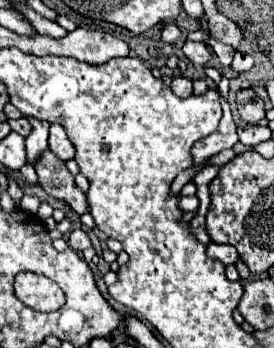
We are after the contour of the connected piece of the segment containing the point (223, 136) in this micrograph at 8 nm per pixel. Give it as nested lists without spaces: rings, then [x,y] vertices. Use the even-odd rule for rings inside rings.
[[[218,93],[223,111],[222,121],[220,121],[220,127],[218,127],[212,135],[208,135],[208,137],[200,139],[198,143],[194,143],[194,147],[192,147],[192,161],[194,161],[196,167],[204,165],[204,161],[206,161],[208,157],[220,153],[220,151],[224,151],[224,149],[230,149],[230,147],[238,141],[236,125],[234,125],[234,121],[232,121],[232,113],[230,113],[230,105],[221,93]]]

